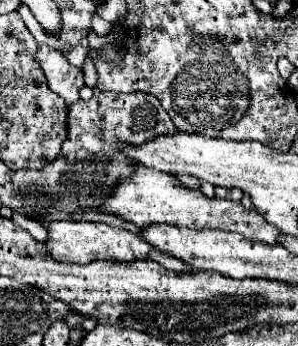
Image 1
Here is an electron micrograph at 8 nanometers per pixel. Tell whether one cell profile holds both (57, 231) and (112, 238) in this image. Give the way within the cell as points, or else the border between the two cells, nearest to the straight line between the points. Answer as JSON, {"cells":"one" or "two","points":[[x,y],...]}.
{"cells":"one","points":[[85,231]]}

